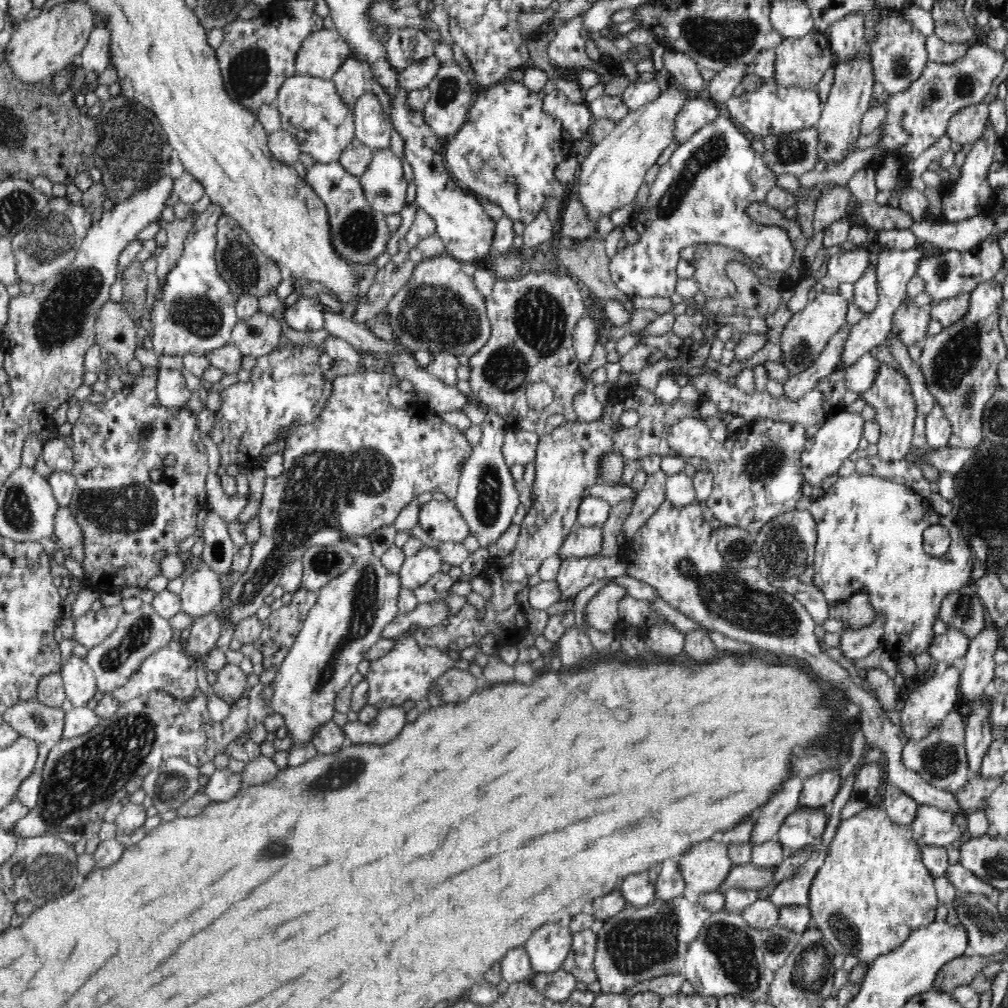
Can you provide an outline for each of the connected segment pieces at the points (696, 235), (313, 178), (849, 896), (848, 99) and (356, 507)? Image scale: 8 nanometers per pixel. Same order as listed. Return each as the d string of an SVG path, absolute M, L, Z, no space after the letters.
M717 116L712 122L697 130L688 142L678 145L670 158L658 166L655 180L649 186L646 205L633 214L630 222L640 234L640 240L633 246L618 250L609 265L612 285L629 298L669 298L675 293L677 265L680 251L696 244L716 244L734 251L740 251L770 273L782 273L793 264L795 249L788 233L776 226L754 222L748 216L747 206L764 202L767 192L776 186L776 174L762 162L761 154L751 147L751 136L737 126L730 118Z
M340 161L330 164L316 162L308 170L306 181L312 185L320 199L326 203L333 246L347 260L355 262L355 265L368 264L375 262L377 258L386 252L387 244L392 234L388 229L385 214L375 211L366 200L359 176L354 176L346 171L346 168L344 168Z
M868 806L864 810L860 810L860 812L851 818L841 820L829 847L830 851L828 852L827 858L824 860L822 866L820 866L809 889L808 907L811 912L813 924L818 927L822 936L832 944L836 952L845 955L852 954L858 960L869 964L877 956L880 956L880 953L889 953L893 948L902 944L902 942L908 938L908 935L918 927L923 927L924 925L935 921L936 906L939 903L934 884L935 878L922 863L921 848L912 840L912 829L908 825L898 824L892 821L883 807Z
M868 53L864 60L839 62L834 74L832 88L823 102L821 117L815 126L818 131L816 152L819 161L817 164L822 164L822 169L828 168L830 164L842 164L858 148L860 124L862 124L864 112L868 112L872 87L875 83Z
M368 370L368 372L365 371L358 375L336 376L336 380L333 382L332 396L330 396L326 408L320 412L320 416L314 422L298 427L287 438L282 455L283 472L274 479L267 477L265 480L264 490L260 499L260 512L258 512L257 516L260 519L260 526L262 527L261 534L260 538L254 544L250 544L251 557L247 571L243 572L242 576L231 586L230 592L228 592L228 606L220 614L217 614L222 629L226 630L226 624L232 624L232 628L236 629L244 618L256 615L256 611L265 604L264 598L271 595L272 590L278 586L283 565L289 560L300 559L308 547L312 545L334 545L336 542L340 543L340 540L344 540L344 538L368 536L373 530L382 528L382 526L390 526L390 524L396 521L398 513L400 513L403 506L406 506L411 500L417 499L418 496L425 492L441 492L448 497L448 500L453 500L457 493L462 464L466 462L472 446L466 440L464 433L428 409L423 409L421 412L415 411L414 414L410 414L409 409L395 408L388 402L387 392L390 388L390 382L391 377L388 374L377 372L377 370Z

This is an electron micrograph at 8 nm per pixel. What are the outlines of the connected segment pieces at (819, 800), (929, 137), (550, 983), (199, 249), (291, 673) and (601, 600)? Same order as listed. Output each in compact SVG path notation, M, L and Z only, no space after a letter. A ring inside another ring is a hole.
M834 771L820 772L804 781L796 809L825 809L834 800L840 788L841 778L839 773L834 773Z
M976 45L954 64L928 62L922 76L904 92L885 99L886 119L877 142L884 155L906 153L916 159L939 138L945 135L949 118L968 105L984 102L986 94L1004 66L1004 54L984 45Z
M562 968L552 973L533 973L531 983L535 990L556 1002L564 1002L576 990L577 979Z
M212 201L202 214L194 222L193 230L190 230L184 240L184 250L174 264L174 268L166 274L162 286L156 290L152 308L150 308L150 322L152 322L153 349L160 355L186 356L186 354L195 354L196 356L205 356L212 349L224 346L231 341L232 329L236 326L238 318L236 317L235 307L236 298L231 292L229 285L220 275L219 266L216 261L216 250L219 248L217 240L218 220L225 214L220 204Z
M366 554L354 557L344 572L331 578L317 590L317 599L308 611L302 628L293 642L292 648L284 657L271 683L274 687L271 709L284 716L289 735L295 740L295 747L311 742L312 731L329 722L335 713L335 698L348 683L349 678L362 662L364 653L381 638L381 632L387 624L399 614L398 596L402 590L400 573L390 571L381 556Z
M616 583L602 586L585 607L584 626L598 632L616 631L618 602L627 590Z

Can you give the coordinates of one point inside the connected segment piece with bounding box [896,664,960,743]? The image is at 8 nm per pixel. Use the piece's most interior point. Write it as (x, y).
(927, 707)

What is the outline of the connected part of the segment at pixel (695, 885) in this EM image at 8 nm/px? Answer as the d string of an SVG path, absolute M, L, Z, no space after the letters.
M719 838L706 840L676 860L685 888L696 894L717 890L734 866L727 854L727 845Z

